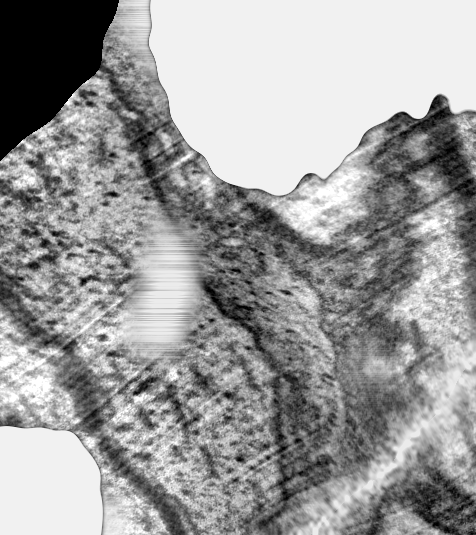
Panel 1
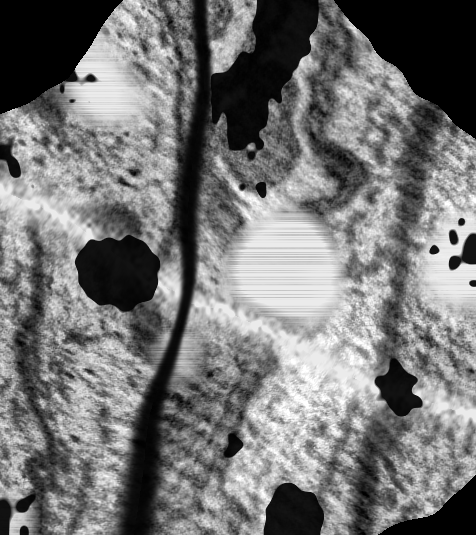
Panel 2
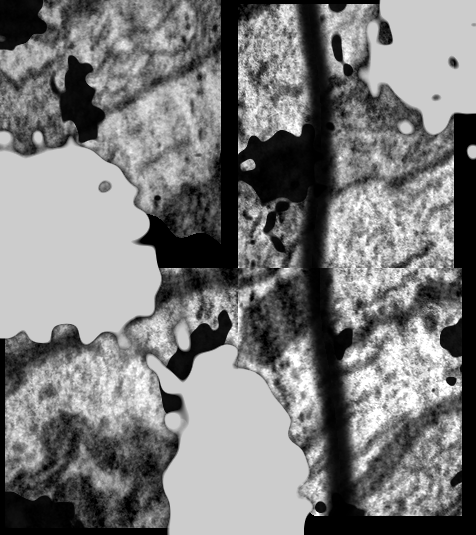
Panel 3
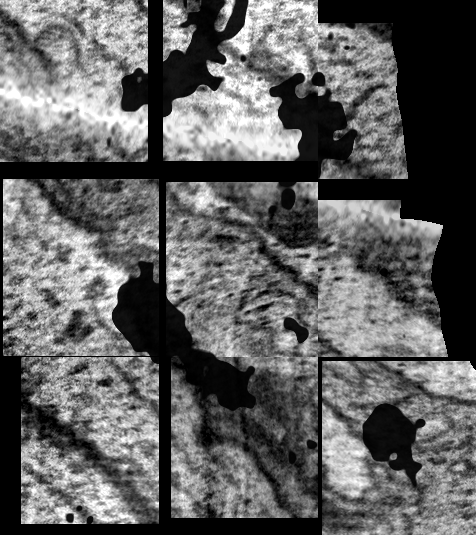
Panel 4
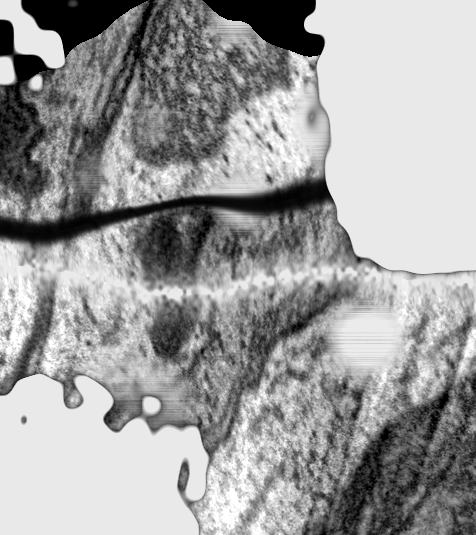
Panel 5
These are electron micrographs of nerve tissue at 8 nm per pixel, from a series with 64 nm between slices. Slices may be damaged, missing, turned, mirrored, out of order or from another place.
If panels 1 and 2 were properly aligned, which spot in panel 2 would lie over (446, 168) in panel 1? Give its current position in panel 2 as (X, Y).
(379, 238)

